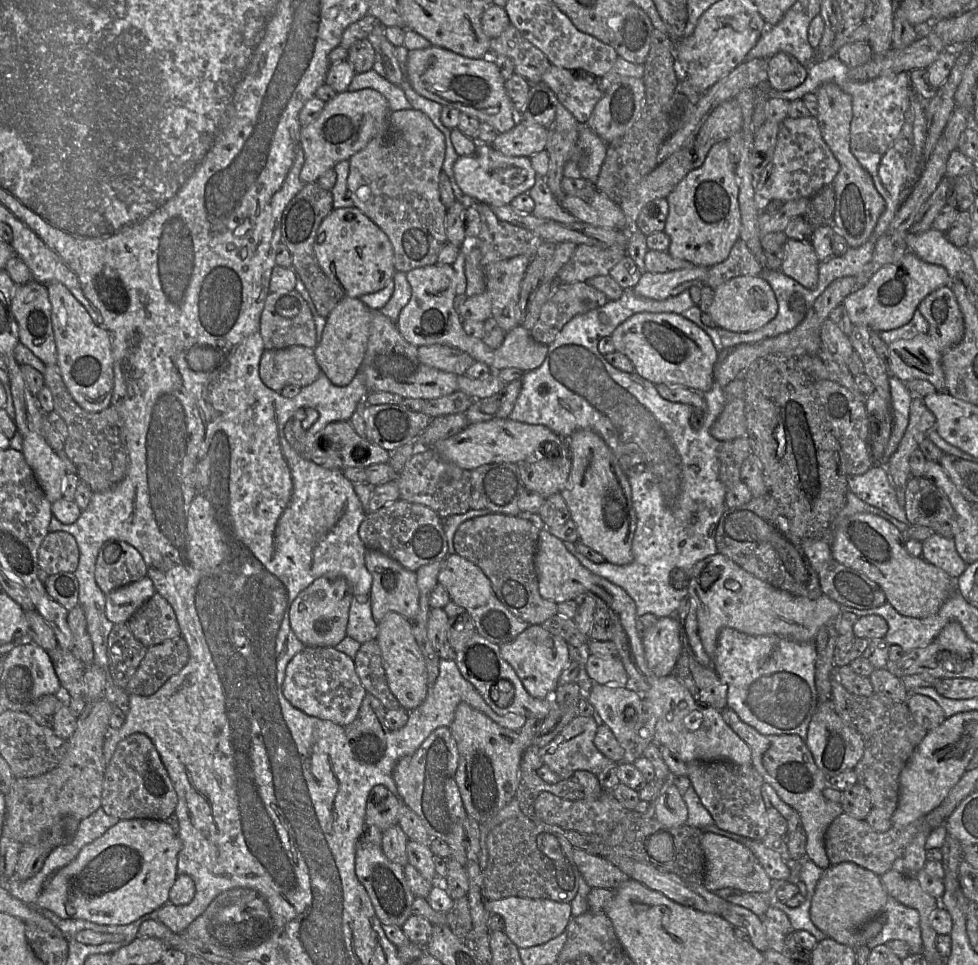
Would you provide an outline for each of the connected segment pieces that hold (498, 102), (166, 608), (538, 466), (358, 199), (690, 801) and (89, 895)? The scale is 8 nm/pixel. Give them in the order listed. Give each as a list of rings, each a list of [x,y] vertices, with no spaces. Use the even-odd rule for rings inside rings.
[[[431,45],[409,51],[406,77],[412,88],[424,98],[455,108],[504,133],[518,123],[514,106],[507,95],[503,79],[491,58],[467,58],[451,50]]]
[[[158,592],[134,613],[127,624],[133,636],[147,648],[180,636],[176,614]]]
[[[559,447],[559,453],[552,456],[542,455],[541,451],[534,458],[522,461],[517,464],[518,471],[526,490],[534,491],[544,498],[560,493],[568,483],[571,469],[571,458],[568,447]]]
[[[413,108],[391,112],[388,124],[395,135],[394,140],[384,143],[374,137],[349,159],[347,189],[354,206],[388,237],[393,248],[395,270],[407,273],[435,265],[447,243],[447,208],[439,192],[445,141],[431,120]]]
[[[691,786],[685,792],[683,799],[687,805],[688,818],[686,824],[691,827],[701,829],[704,833],[710,832],[720,836],[730,838],[732,840],[738,841],[742,844],[747,844],[748,841],[752,841],[750,838],[745,838],[727,831],[724,831],[717,827],[714,819],[708,810],[703,806],[698,794]]]
[[[120,820],[101,837],[85,845],[76,858],[45,881],[36,908],[47,909],[63,919],[81,919],[99,925],[127,925],[169,903],[169,893],[178,877],[177,861],[182,848],[178,834],[166,821]]]

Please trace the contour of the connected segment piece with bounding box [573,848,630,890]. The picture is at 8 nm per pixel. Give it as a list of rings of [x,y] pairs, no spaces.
[[[574,848],[573,859],[583,879],[591,888],[616,890],[630,879],[607,859],[580,848]]]

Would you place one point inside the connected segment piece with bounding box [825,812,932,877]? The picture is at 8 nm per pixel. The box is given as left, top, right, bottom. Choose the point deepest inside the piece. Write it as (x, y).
(847, 839)

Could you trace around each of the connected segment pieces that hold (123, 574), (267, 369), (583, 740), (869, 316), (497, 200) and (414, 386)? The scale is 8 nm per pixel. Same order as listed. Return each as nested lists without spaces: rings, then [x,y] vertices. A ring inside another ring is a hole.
[[[110,539],[99,550],[95,580],[104,594],[141,580],[147,567],[140,552],[119,539]]]
[[[304,346],[265,349],[259,364],[261,381],[278,393],[285,386],[303,388],[312,384],[319,377],[320,371],[314,349]]]
[[[577,716],[575,717],[549,744],[540,748],[539,754],[542,761],[553,772],[558,774],[561,779],[567,779],[576,771],[585,770],[594,775],[599,775],[605,768],[620,763],[614,763],[604,756],[595,746],[594,738],[598,729],[600,721],[595,717]]]
[[[907,252],[899,261],[880,268],[862,288],[854,290],[844,300],[853,325],[865,325],[871,331],[889,331],[909,323],[920,302],[933,291],[952,282],[947,270],[921,260]]]
[[[478,142],[472,154],[458,157],[453,165],[453,174],[464,194],[488,205],[509,205],[517,195],[527,193],[536,181],[529,157],[505,156],[490,145]]]
[[[371,311],[368,342],[360,365],[369,392],[390,392],[402,398],[431,400],[457,391],[457,376],[421,363],[417,350],[402,337],[396,322],[380,311]]]

